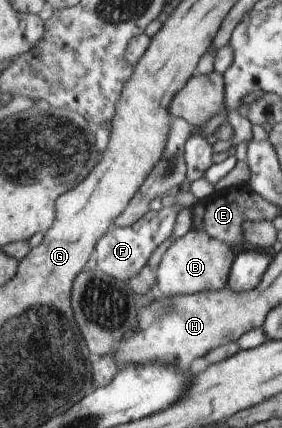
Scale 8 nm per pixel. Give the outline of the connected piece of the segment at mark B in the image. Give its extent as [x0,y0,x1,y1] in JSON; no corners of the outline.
[158,229,234,297]

